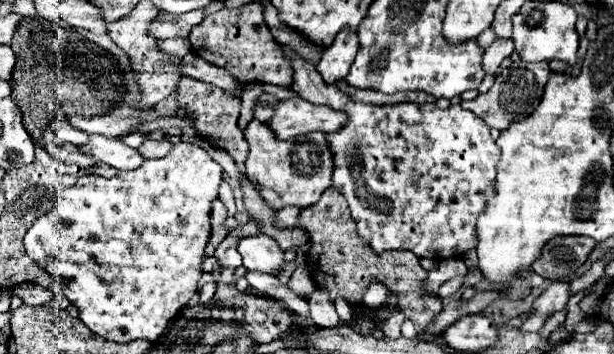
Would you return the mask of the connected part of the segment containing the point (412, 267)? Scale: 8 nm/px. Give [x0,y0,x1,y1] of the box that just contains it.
[299,187,443,337]

